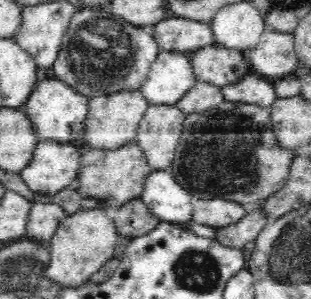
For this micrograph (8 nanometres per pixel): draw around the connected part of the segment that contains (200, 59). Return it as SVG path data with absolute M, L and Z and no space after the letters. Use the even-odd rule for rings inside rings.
M215 44L191 53L190 60L197 80L205 80L220 88L238 82L246 76L248 69L244 51Z

